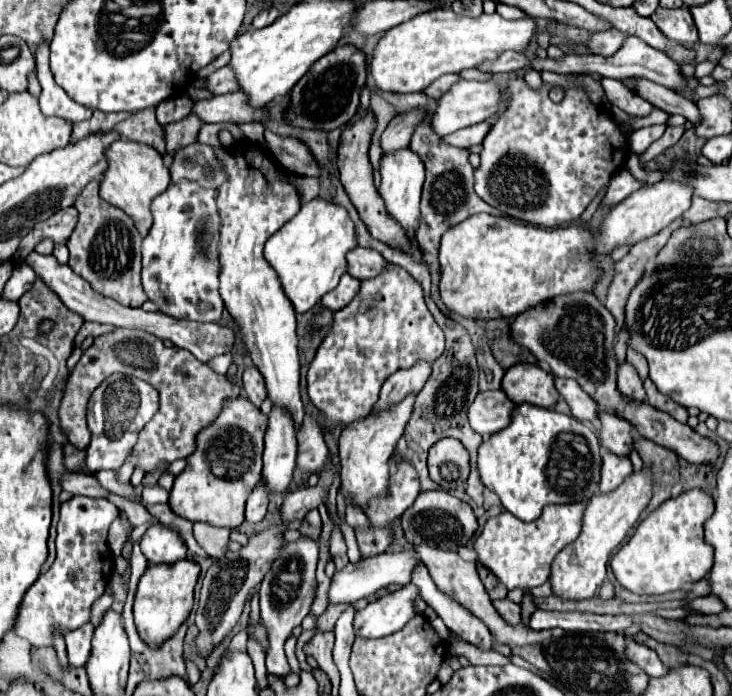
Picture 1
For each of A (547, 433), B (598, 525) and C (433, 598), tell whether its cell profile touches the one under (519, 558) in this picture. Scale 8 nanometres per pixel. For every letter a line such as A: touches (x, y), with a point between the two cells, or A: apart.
A: touches (542, 510)
B: touches (569, 543)
C: apart

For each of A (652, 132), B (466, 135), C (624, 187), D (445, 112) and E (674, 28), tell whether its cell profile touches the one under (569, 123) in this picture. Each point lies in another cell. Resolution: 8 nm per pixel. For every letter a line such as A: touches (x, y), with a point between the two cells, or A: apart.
A: touches (627, 143)
B: touches (486, 134)
C: touches (613, 174)
D: touches (505, 101)
E: apart

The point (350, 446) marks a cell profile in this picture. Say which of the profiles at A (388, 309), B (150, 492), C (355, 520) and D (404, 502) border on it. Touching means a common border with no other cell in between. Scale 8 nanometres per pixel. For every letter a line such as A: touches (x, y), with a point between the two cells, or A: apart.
A: touches (359, 419)
B: apart
C: touches (355, 504)
D: touches (387, 485)

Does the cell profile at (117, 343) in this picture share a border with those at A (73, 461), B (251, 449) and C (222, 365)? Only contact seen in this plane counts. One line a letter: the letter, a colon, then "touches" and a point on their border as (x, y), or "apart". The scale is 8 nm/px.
A: touches (76, 446)
B: touches (211, 423)
C: touches (215, 371)

